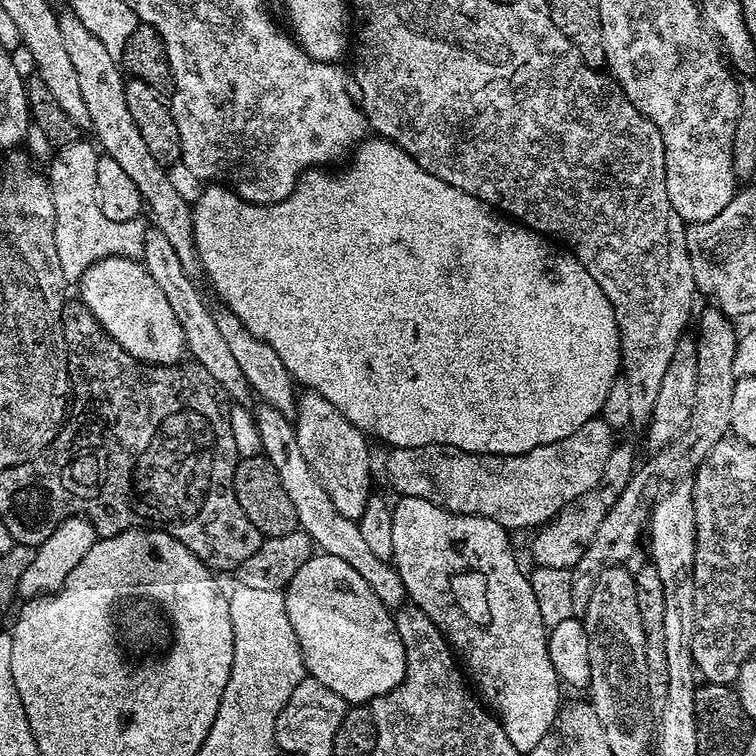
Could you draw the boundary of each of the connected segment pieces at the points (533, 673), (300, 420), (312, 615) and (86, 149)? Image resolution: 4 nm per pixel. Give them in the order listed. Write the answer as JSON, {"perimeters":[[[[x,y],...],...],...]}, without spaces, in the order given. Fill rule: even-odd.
{"perimeters":[[[[400,496],[397,501],[392,504],[394,550],[392,551],[391,563],[402,578],[407,599],[416,607],[421,608],[430,618],[430,622],[434,622],[442,635],[448,639],[448,643],[451,644],[453,653],[458,657],[467,679],[478,689],[479,699],[491,709],[496,719],[500,721],[502,730],[506,730],[506,738],[510,738],[510,742],[514,742],[514,746],[521,754],[534,750],[534,746],[538,746],[538,742],[542,742],[542,738],[550,735],[557,723],[562,707],[562,699],[560,700],[562,685],[560,677],[556,675],[554,670],[554,662],[550,662],[550,654],[548,653],[549,629],[545,628],[542,622],[542,614],[538,610],[538,601],[534,598],[531,579],[526,575],[526,572],[520,569],[520,564],[516,561],[515,554],[512,553],[512,544],[508,541],[509,529],[485,516],[467,516],[466,514],[451,512],[442,506],[434,506],[434,502],[426,502],[426,498]]],[[[301,391],[296,397],[296,414],[294,427],[298,450],[302,450],[302,458],[310,462],[310,470],[322,482],[326,494],[330,494],[330,502],[334,502],[334,510],[342,514],[342,518],[359,521],[360,515],[366,510],[366,502],[373,495],[374,477],[370,466],[369,437],[357,428],[326,398],[317,392]]],[[[313,554],[306,562],[302,562],[298,574],[294,574],[294,578],[290,578],[288,587],[284,589],[283,593],[286,602],[286,618],[290,620],[290,626],[294,628],[294,634],[298,638],[298,646],[302,650],[304,671],[311,679],[322,682],[322,686],[330,686],[330,690],[334,690],[334,694],[338,694],[352,706],[364,706],[382,694],[390,694],[390,690],[394,690],[402,682],[402,678],[406,674],[406,650],[402,646],[402,638],[398,638],[393,613],[387,604],[380,601],[378,594],[374,594],[374,590],[370,590],[370,586],[366,586],[362,574],[358,574],[358,570],[351,568],[348,563],[342,562],[342,558]]],[[[81,138],[59,149],[46,169],[54,194],[54,246],[58,246],[58,262],[62,262],[62,274],[68,282],[79,282],[94,262],[108,256],[135,257],[141,251],[146,231],[145,225],[136,220],[119,224],[102,214],[96,197],[98,148],[88,140]]]]}

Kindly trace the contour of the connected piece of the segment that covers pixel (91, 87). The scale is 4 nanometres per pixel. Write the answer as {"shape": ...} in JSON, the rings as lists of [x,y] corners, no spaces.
{"shape":[[[70,10],[59,13],[59,28],[66,45],[66,51],[72,59],[74,70],[78,73],[78,82],[82,89],[82,98],[86,101],[86,110],[92,122],[91,133],[102,149],[103,155],[114,158],[122,170],[126,170],[134,186],[138,186],[141,201],[156,215],[154,227],[166,234],[170,246],[174,246],[174,254],[178,254],[178,262],[182,262],[182,270],[193,278],[201,275],[200,259],[196,253],[194,242],[194,218],[192,204],[174,190],[174,182],[170,182],[168,168],[158,162],[158,158],[150,155],[142,134],[138,134],[138,126],[134,126],[134,118],[126,106],[125,73],[121,65],[106,51],[106,46],[82,26],[82,22]]]}

